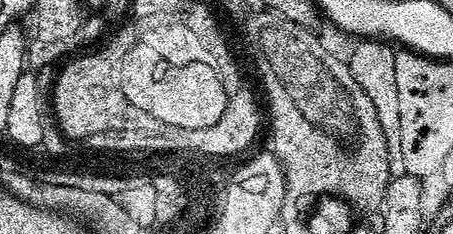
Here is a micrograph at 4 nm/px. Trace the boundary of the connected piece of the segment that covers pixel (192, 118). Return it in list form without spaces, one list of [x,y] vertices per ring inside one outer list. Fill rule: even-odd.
[[[135,46],[133,52],[129,52],[124,59],[118,79],[125,96],[133,104],[167,124],[177,124],[178,128],[209,128],[221,120],[228,106],[229,90],[223,87],[224,79],[219,70],[205,62],[195,61],[187,66],[175,66],[169,60],[155,54],[153,50]],[[127,78],[137,82],[127,82]]]

